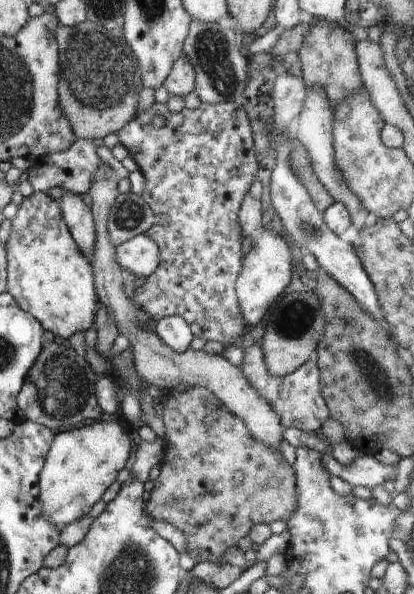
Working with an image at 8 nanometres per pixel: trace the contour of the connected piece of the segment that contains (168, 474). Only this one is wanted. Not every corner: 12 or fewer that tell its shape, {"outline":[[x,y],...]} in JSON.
{"outline":[[207,388],[159,415],[145,511],[222,559],[287,522],[297,478]]}

